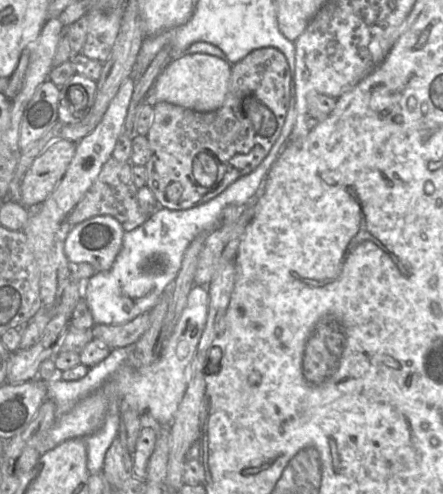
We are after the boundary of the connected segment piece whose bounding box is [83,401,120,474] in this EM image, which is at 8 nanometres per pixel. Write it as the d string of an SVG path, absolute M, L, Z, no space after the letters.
M110 401L110 409L101 429L83 437L87 449L87 470L90 474L102 472L105 454L118 436L119 423L119 401Z

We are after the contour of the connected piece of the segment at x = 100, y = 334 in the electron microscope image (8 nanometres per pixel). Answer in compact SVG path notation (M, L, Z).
M150 312L122 325L95 324L93 338L104 342L110 349L131 347L138 341L150 325Z

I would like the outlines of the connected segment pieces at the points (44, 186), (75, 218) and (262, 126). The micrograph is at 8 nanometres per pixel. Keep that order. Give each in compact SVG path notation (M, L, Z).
M55 140L37 156L20 183L20 204L28 208L44 202L62 180L74 157L76 143Z
M112 156L102 166L99 175L82 199L68 214L66 220L71 226L75 226L95 216L109 215L119 221L125 232L131 231L142 225L148 218L138 204L137 190L138 188L133 181L132 164L117 161Z
M262 47L252 50L242 60L231 65L229 90L224 103L219 109L211 112L196 112L168 102L153 102L153 122L146 135L151 148L151 156L144 167L147 171L146 185L152 191L159 207L167 208L169 210L186 210L204 204L221 194L240 177L254 171L266 158L279 138L288 114L291 97L295 97L295 84L285 56L281 51L274 47Z

